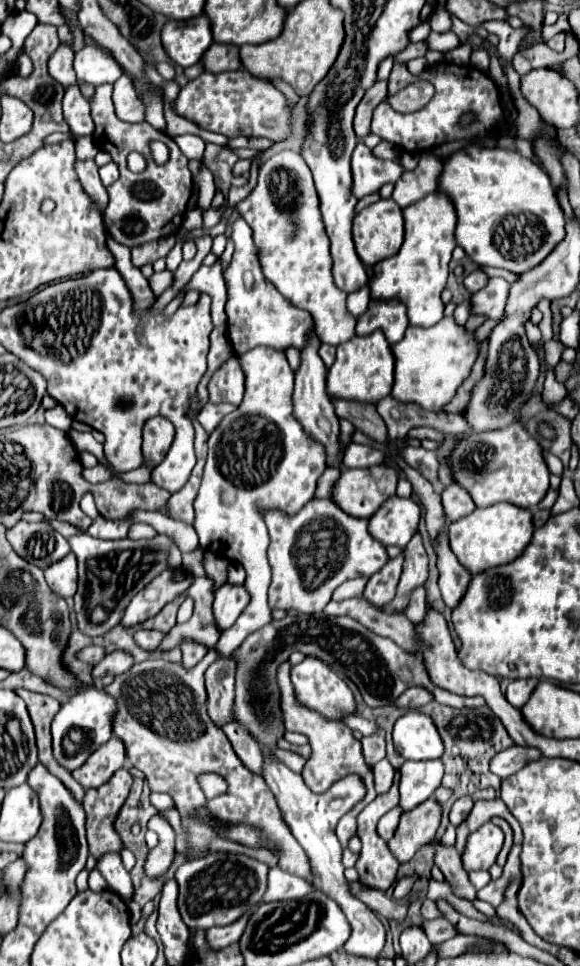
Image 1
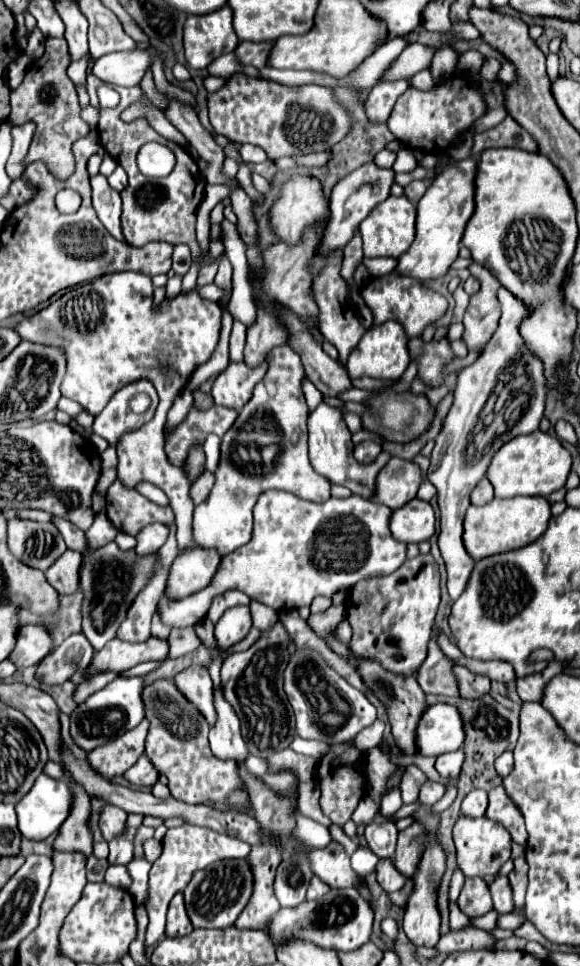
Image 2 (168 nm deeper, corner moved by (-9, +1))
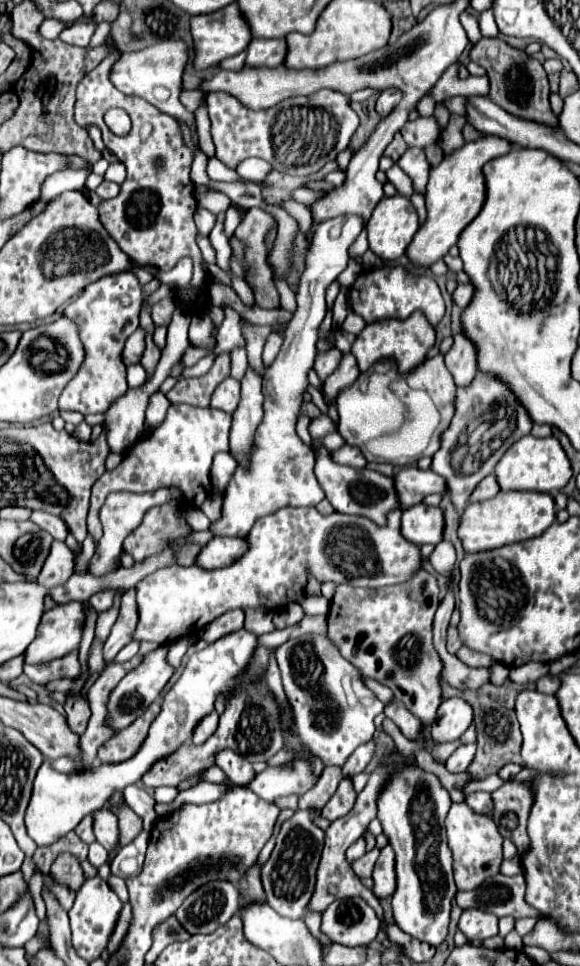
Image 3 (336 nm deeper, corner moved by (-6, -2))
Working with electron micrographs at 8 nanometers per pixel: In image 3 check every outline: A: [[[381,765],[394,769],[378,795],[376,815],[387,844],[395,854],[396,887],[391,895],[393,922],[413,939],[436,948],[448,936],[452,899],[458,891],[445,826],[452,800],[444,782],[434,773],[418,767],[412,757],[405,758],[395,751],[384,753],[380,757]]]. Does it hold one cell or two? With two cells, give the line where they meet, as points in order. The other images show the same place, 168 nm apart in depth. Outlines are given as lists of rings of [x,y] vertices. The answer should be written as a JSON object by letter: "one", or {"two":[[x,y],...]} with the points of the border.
{"A":"one"}

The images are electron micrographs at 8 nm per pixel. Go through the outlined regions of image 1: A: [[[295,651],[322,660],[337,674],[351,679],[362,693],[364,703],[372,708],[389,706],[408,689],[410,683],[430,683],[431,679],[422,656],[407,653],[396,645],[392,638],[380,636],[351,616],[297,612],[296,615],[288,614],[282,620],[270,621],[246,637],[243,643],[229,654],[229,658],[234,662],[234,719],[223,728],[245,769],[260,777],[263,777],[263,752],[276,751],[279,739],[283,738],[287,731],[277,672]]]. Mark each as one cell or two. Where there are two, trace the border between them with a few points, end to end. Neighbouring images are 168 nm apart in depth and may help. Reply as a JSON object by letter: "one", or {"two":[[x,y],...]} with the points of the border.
{"A":{"two":[[233,719],[252,737],[263,751]]}}

